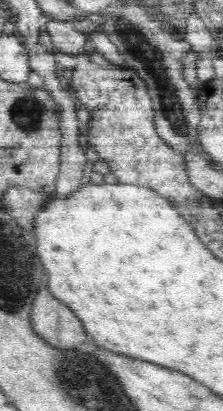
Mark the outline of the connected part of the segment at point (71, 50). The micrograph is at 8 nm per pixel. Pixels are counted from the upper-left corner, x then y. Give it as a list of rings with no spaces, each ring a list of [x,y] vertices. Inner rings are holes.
[[[49,19],[45,30],[50,34],[55,50],[63,54],[83,54],[90,50],[89,35],[75,30],[69,21]]]

